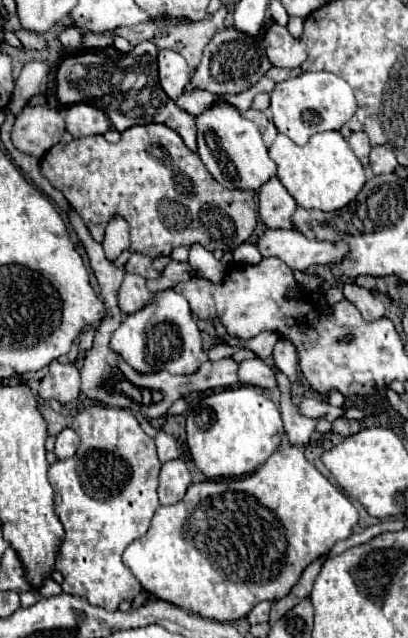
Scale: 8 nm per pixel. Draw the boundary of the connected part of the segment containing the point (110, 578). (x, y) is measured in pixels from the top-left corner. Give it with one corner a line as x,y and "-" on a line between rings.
90,405
76,415
76,431
80,435
78,455
68,457
64,461
54,461
48,469
48,479
54,487
54,511
66,531
66,537
58,551
56,569
64,575
62,589
66,593
82,597
94,607
116,611
120,601
134,599
140,591
138,579
122,563
122,553
132,541
140,539
150,529
152,517
160,507
160,461
156,455
154,439
140,429
136,417
128,409

